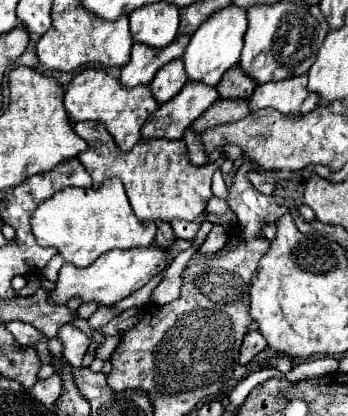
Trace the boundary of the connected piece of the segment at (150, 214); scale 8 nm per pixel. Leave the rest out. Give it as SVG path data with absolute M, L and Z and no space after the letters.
M76 122L74 132L88 142L88 150L80 152L78 160L92 176L94 188L98 188L106 178L120 178L126 188L130 206L140 220L196 220L204 212L206 202L212 198L212 174L222 166L226 158L222 154L214 164L192 166L184 140L166 138L140 140L130 152L124 152L116 146L114 138L102 122Z

